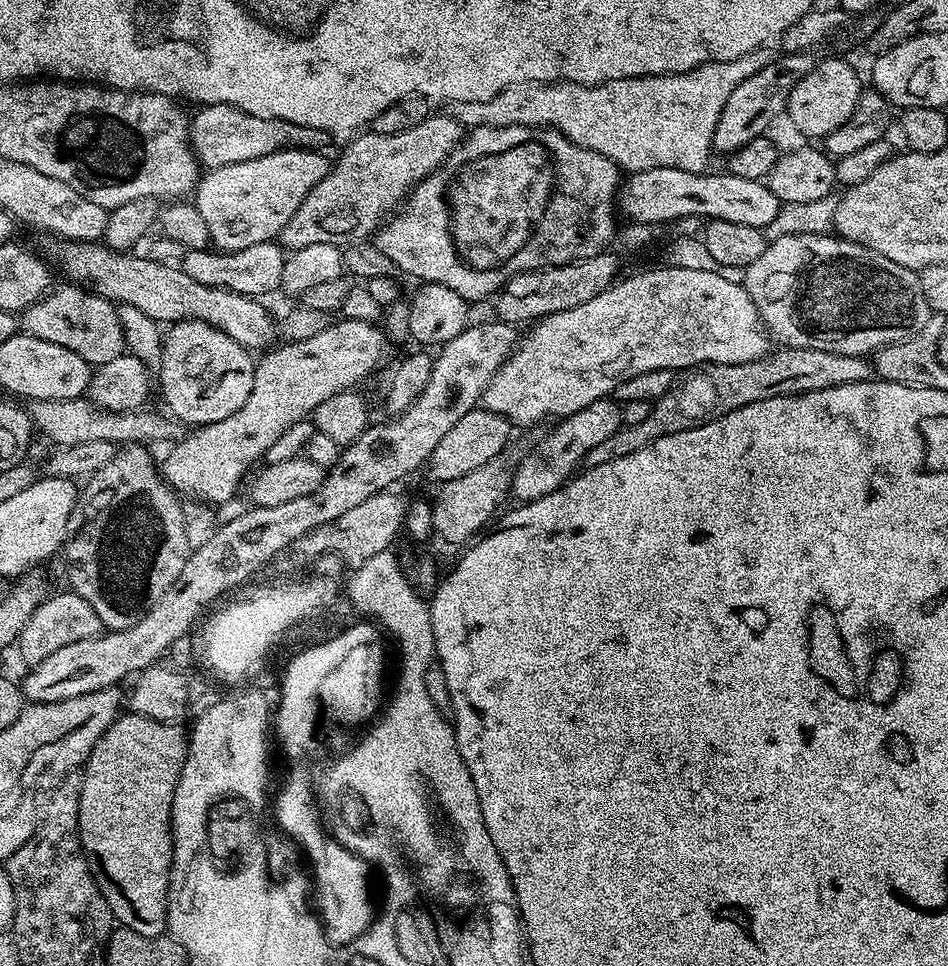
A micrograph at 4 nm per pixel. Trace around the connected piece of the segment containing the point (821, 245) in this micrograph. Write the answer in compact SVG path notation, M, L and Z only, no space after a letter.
M798 234L797 236L787 236L786 238L778 238L777 240L771 241L768 245L768 249L762 254L762 258L758 258L758 262L754 262L749 268L743 269L742 272L742 283L744 289L750 294L750 298L754 302L754 306L758 310L761 320L764 321L764 327L773 341L781 340L781 345L790 348L809 348L810 350L830 350L834 354L850 354L851 356L863 356L867 357L869 354L875 354L880 348L885 348L888 344L897 344L903 340L909 340L914 338L914 334L918 334L922 330L922 326L926 326L930 319L930 309L926 298L922 294L922 286L920 285L920 277L917 269L907 268L906 266L898 266L898 262L890 262L890 258L882 258L882 254L878 254L878 250L870 250L866 246L862 246L858 242L850 242L849 240L842 240L835 234L825 235L823 238L821 234Z

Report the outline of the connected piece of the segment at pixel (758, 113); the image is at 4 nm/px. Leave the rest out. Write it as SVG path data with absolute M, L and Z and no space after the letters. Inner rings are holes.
M789 52L773 58L769 64L762 66L758 74L750 74L746 82L741 82L730 94L726 107L722 109L722 118L718 118L718 126L714 128L712 147L717 153L731 154L746 142L754 142L754 138L765 135L768 127L776 119L785 115L790 90L798 86L798 82L818 62L812 52Z

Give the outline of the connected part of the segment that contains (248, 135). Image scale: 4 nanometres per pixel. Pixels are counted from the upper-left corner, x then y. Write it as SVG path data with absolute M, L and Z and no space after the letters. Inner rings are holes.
M206 104L197 107L195 111L196 116L194 112L188 126L188 143L197 160L208 170L230 166L234 162L250 162L284 148L316 150L326 140L325 133L318 128L246 114L241 108L229 104Z

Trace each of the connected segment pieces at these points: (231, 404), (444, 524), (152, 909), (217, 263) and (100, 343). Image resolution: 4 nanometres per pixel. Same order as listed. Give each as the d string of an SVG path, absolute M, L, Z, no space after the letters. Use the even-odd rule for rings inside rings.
M182 320L173 323L169 328L172 329L169 332L167 329L164 336L164 349L158 365L158 371L160 371L160 392L164 395L165 402L168 403L169 409L167 408L167 411L184 426L199 426L201 424L209 424L210 422L222 422L222 418L230 418L230 414L234 414L246 402L246 398L250 398L252 393L254 370L256 369L253 353L249 349L242 347L238 342L234 342L234 338L222 334L222 330L218 330L201 320Z
M504 454L495 456L490 462L486 462L486 466L478 466L478 470L462 474L462 478L445 480L439 485L440 493L436 500L431 501L432 531L437 537L440 535L448 544L464 546L477 534L485 531L484 523L492 515L497 515L496 507L503 502L505 496L507 498L512 485L512 468L506 457Z
M121 714L90 750L82 765L84 781L78 806L80 845L110 906L123 927L147 936L165 935L168 927L168 883L172 865L172 803L180 771L190 755L190 736L179 723L139 714Z
M264 240L234 253L210 248L189 250L184 254L182 267L184 272L194 279L194 282L201 282L204 286L230 289L243 296L260 298L263 297L262 294L268 294L280 288L285 255L285 251L277 241Z
M72 282L53 287L48 295L34 302L22 313L22 328L27 335L42 338L42 342L54 342L74 350L86 363L99 366L114 362L114 358L125 355L126 345L122 322L116 313L117 305L97 292L85 290Z

